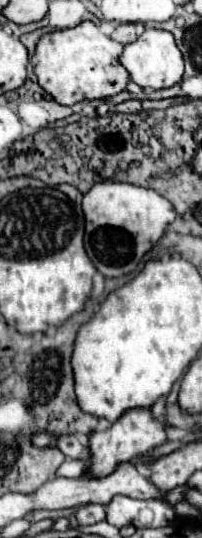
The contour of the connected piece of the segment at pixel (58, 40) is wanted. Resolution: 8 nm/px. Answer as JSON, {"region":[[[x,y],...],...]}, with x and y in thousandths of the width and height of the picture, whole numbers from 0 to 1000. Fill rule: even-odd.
{"region":[[[401,41],[371,52],[272,56],[203,67],[173,89],[173,138],[193,160],[252,175],[282,193],[361,197],[411,186],[540,182],[609,171],[639,152],[639,138],[589,115],[599,97],[609,82],[500,63],[460,41]]]}

